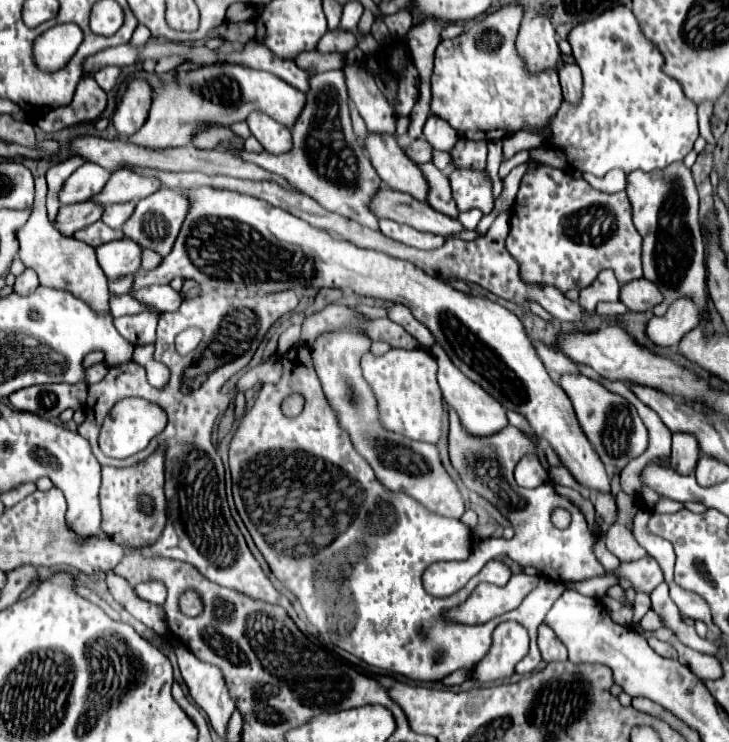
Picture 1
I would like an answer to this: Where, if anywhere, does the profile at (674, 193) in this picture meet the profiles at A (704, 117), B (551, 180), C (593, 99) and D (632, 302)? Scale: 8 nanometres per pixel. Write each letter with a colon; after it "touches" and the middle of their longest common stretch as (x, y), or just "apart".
A: apart
B: touches (636, 231)
C: touches (655, 169)
D: touches (658, 289)

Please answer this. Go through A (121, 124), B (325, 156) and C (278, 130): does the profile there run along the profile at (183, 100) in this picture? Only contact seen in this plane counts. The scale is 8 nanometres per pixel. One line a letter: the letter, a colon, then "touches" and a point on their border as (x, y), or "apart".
A: touches (146, 118)
B: touches (301, 111)
C: touches (268, 116)

